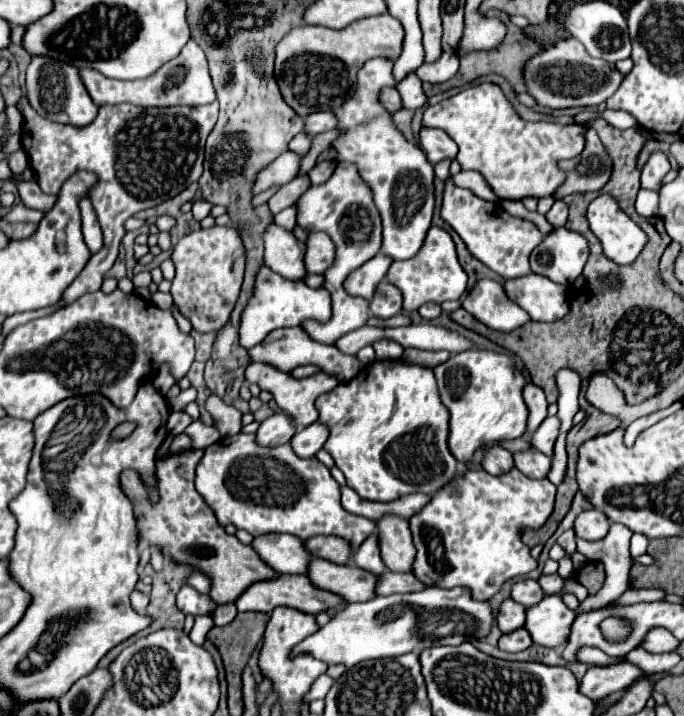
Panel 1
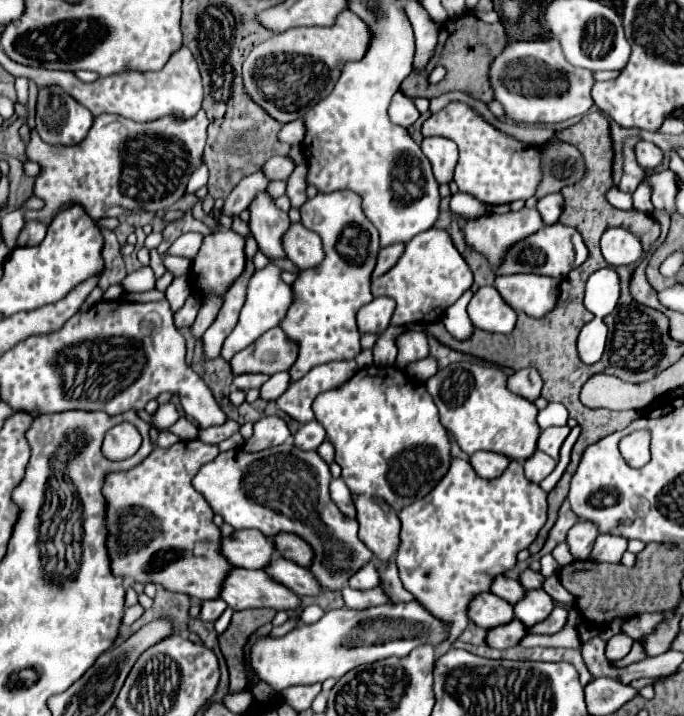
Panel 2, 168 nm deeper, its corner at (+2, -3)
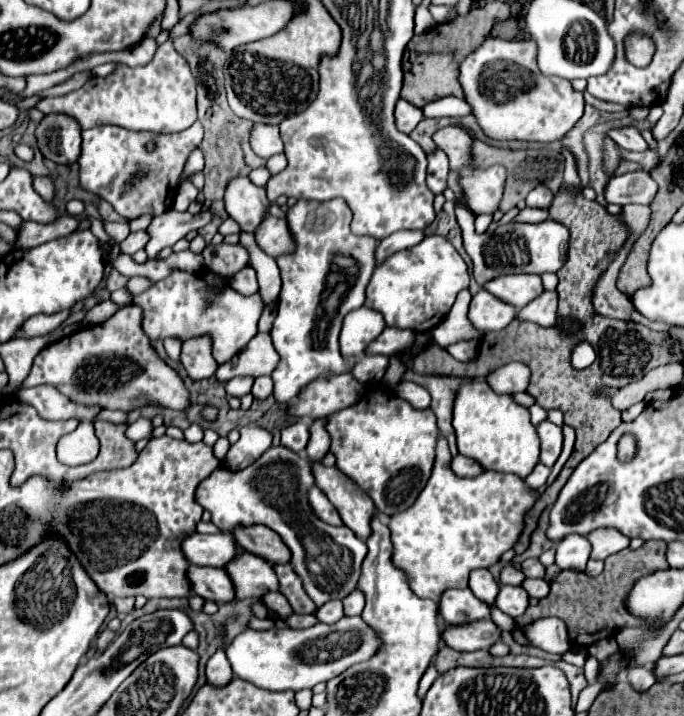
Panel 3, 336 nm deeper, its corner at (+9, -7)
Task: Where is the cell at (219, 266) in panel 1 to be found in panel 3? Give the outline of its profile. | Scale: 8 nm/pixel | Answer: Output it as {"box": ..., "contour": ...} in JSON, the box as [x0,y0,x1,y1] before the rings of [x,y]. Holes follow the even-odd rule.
{"box":[202,243,250,277],"contour":[[[220,243],[220,245],[206,245],[202,251],[204,263],[212,273],[218,273],[222,277],[234,277],[242,267],[248,265],[250,255],[248,251],[236,243]]]}

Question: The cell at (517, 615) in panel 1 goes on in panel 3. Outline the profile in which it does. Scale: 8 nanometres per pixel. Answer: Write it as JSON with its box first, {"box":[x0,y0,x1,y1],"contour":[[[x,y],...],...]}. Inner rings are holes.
{"box":[440,589,492,625],"contour":[[[450,589],[442,595],[440,613],[448,625],[466,625],[490,617],[492,607],[478,601],[470,589]]]}

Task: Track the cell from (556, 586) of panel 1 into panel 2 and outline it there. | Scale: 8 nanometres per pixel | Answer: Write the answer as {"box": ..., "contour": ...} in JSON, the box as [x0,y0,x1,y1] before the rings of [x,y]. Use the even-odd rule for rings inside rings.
{"box":[519,569,543,589],"contour":[[[525,569],[521,575],[519,575],[519,583],[525,587],[525,589],[539,589],[543,585],[543,575],[537,573],[537,571],[531,571],[531,569]]]}

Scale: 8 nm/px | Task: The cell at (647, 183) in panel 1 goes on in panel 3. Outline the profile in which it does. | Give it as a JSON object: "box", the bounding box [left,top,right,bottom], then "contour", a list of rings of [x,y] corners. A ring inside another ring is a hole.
{"box":[608,127,648,151],"contour":[[[622,127],[608,131],[608,137],[624,151],[646,151],[648,145],[636,127]]]}

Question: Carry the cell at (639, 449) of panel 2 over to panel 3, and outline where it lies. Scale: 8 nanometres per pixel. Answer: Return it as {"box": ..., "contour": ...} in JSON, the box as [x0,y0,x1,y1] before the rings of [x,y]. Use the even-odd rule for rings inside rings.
{"box":[618,435,638,461],"contour":[[[622,435],[620,443],[618,443],[618,459],[630,461],[630,457],[634,457],[634,453],[638,453],[638,445],[634,441],[634,435]]]}

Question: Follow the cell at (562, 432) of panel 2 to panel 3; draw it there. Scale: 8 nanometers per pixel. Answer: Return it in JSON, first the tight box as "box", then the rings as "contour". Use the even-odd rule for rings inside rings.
{"box":[538,421,562,467],"contour":[[[550,421],[538,425],[540,435],[540,463],[552,467],[562,451],[562,429]]]}

